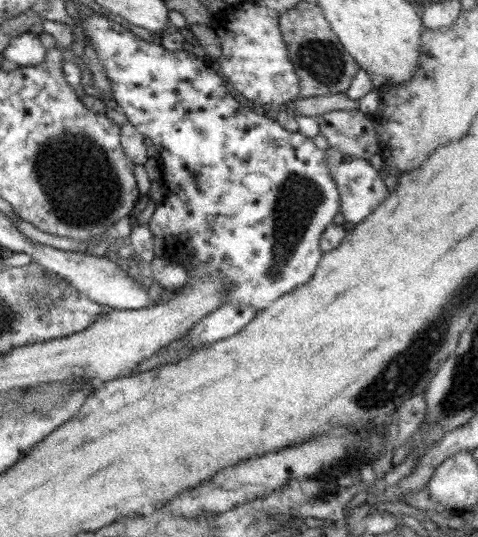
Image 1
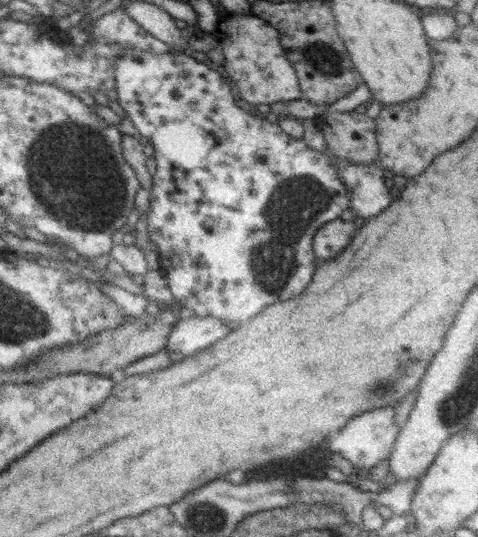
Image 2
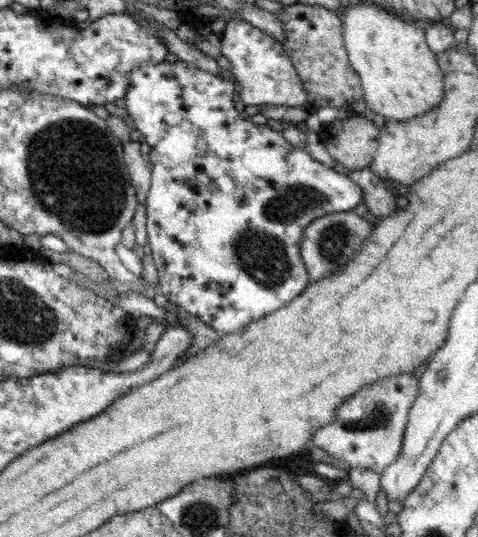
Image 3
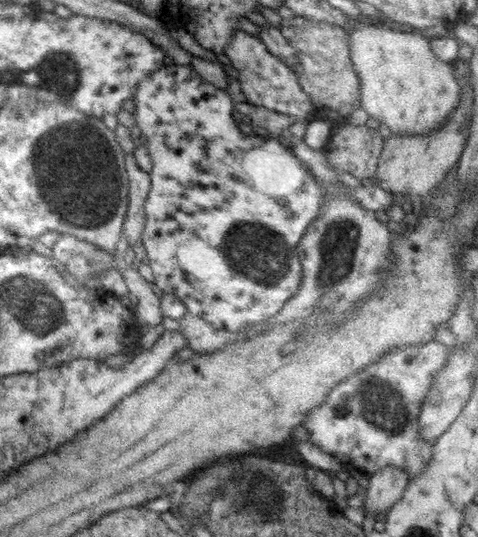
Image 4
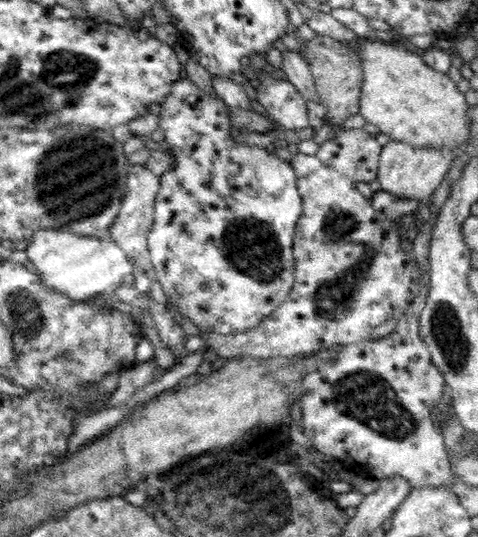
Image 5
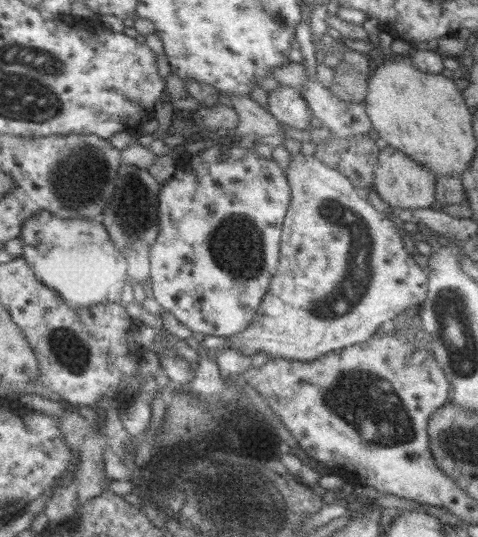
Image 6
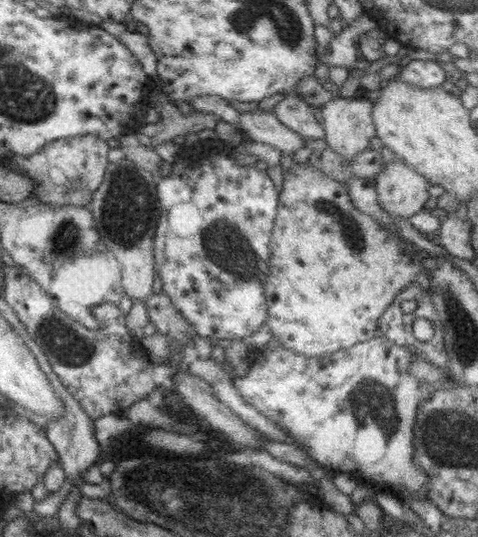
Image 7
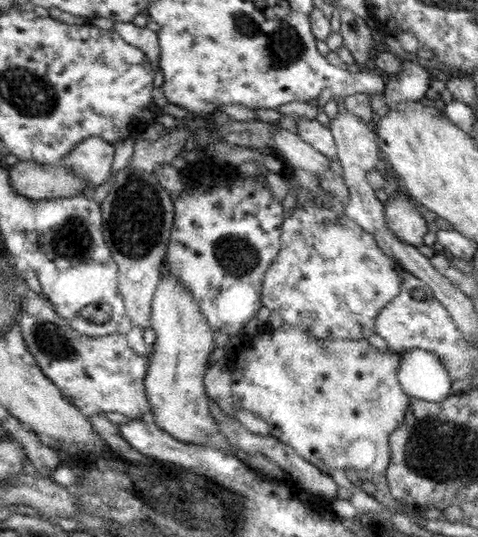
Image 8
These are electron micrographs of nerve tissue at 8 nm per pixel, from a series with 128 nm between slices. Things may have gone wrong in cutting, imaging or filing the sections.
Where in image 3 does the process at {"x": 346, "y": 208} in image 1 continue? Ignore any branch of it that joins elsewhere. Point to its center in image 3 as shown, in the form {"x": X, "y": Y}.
{"x": 378, "y": 199}

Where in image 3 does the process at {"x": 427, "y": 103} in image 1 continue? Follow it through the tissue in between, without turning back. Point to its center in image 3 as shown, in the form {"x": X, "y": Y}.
{"x": 408, "y": 151}

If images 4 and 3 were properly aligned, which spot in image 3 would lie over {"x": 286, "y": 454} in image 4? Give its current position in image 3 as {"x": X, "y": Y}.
{"x": 286, "y": 462}

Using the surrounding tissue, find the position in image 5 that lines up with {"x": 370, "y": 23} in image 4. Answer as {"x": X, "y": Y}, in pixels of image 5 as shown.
{"x": 367, "y": 29}

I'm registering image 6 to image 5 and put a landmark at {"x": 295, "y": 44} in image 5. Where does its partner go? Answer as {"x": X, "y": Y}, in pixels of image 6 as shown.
{"x": 300, "y": 37}

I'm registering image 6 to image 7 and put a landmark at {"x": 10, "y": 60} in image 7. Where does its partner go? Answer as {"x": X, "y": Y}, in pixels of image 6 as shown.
{"x": 12, "y": 63}

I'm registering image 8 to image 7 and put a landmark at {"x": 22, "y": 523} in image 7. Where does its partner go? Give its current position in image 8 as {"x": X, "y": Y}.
{"x": 17, "y": 524}

